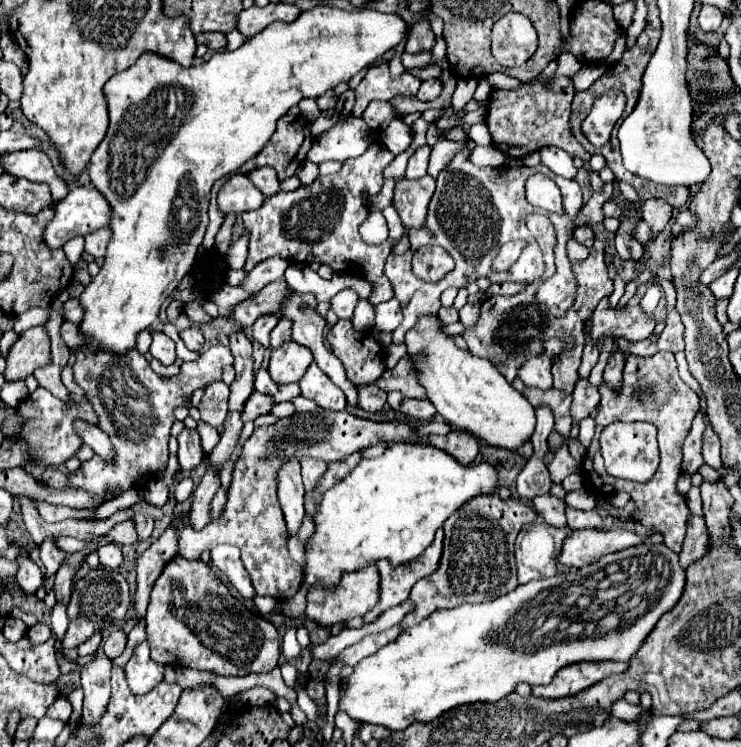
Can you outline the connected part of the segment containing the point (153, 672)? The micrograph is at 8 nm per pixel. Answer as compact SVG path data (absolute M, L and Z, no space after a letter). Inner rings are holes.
M143 642L135 648L131 660L125 666L127 682L133 694L145 694L163 680L163 664L157 664L149 656L149 644Z

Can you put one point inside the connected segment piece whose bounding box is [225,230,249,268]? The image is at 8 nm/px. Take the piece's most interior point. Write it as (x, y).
(236, 257)

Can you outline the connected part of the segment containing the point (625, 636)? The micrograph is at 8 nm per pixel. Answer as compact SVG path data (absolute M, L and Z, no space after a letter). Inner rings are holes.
M639 544L607 554L599 562L575 572L527 582L509 592L509 596L501 596L493 602L461 604L453 610L437 608L421 624L401 632L395 642L383 646L377 654L363 658L355 666L355 672L347 678L339 708L355 720L383 724L391 730L405 730L415 722L435 720L455 706L497 702L515 692L521 682L531 686L549 684L553 676L569 664L583 660L627 662L641 644L645 644L657 620L677 604L683 588L685 570L679 564L679 554L665 544ZM539 596L543 600L537 604L535 600Z

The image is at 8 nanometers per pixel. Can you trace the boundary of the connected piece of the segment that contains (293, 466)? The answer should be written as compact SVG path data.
M285 458L285 464L277 474L277 494L285 514L289 536L295 536L301 528L301 518L305 516L305 488L301 480L299 460Z

